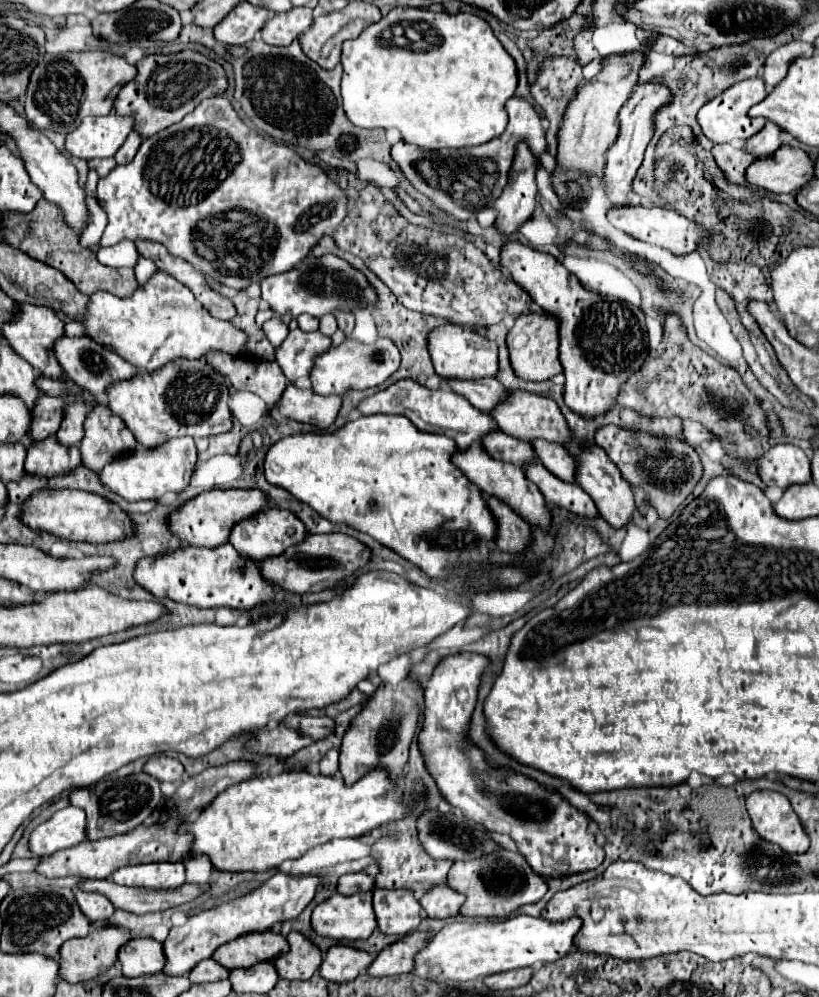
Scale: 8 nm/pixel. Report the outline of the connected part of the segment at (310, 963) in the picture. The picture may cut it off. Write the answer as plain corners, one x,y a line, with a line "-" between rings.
294,930
288,934
288,944
290,944
288,954
282,954
274,960
278,976
286,980
310,978
322,962
318,946
314,946
308,938
304,938
300,932

